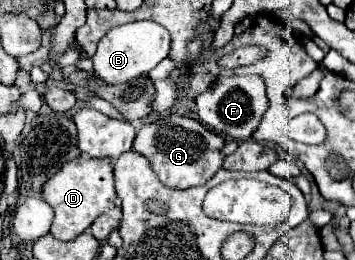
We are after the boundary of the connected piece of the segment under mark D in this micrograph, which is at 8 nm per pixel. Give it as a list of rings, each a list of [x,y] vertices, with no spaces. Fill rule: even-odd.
[[[77,157],[65,163],[41,189],[43,199],[53,209],[51,235],[59,241],[71,241],[91,227],[91,223],[107,209],[115,207],[117,193],[113,185],[113,163],[111,159],[89,159]]]

